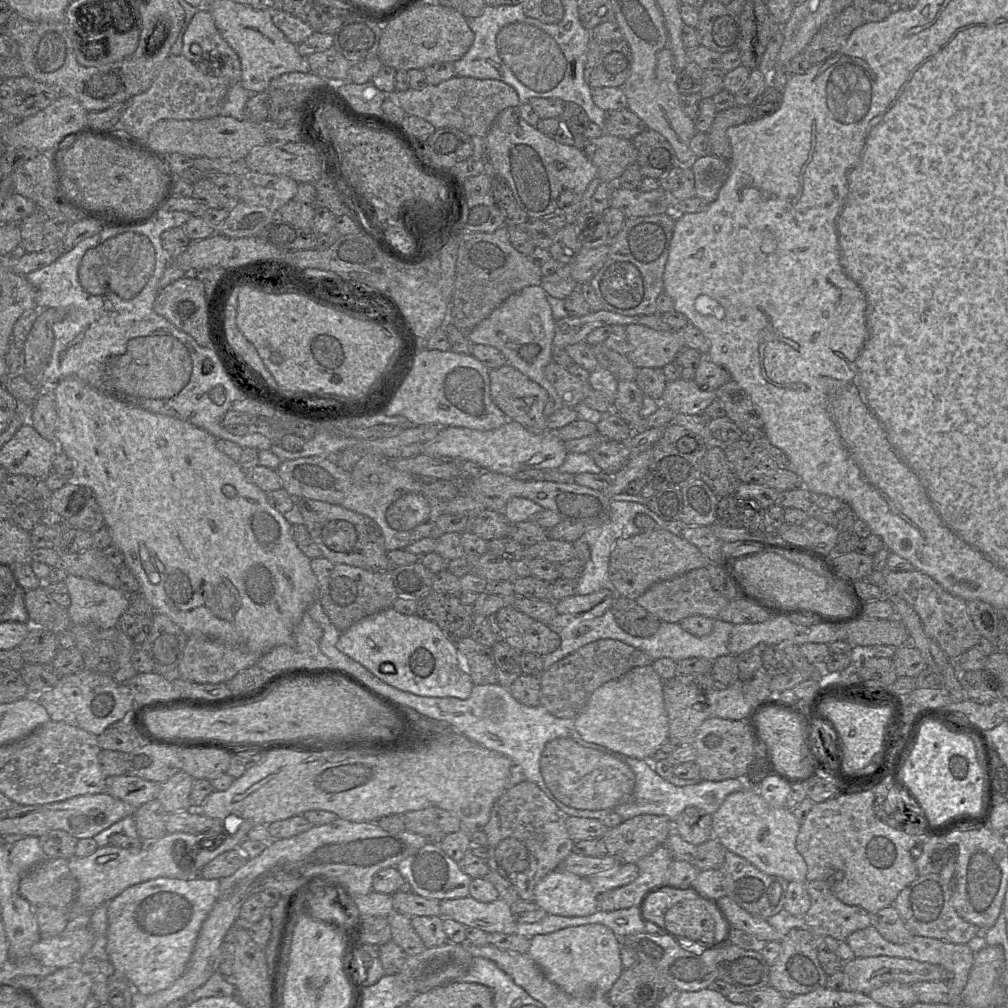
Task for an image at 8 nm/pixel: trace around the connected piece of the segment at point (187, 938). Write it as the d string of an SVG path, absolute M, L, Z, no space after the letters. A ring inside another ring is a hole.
M156 878L128 887L107 903L106 953L115 972L123 974L134 991L152 995L171 986L185 971L202 923L220 892L220 881Z

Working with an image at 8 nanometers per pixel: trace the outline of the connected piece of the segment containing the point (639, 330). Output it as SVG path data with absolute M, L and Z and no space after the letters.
M642 324L625 326L629 353L636 368L663 368L673 363L685 346L681 332L659 331Z

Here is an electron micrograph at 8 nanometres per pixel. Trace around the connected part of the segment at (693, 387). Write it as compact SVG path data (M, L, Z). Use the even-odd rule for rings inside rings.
M679 378L667 383L660 403L675 414L695 415L705 411L715 399L715 391L702 389L694 380Z

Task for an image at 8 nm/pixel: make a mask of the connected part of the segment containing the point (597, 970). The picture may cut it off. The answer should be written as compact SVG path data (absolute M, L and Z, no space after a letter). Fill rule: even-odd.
M588 924L532 936L527 955L550 982L566 994L572 997L606 996L624 969L620 947L620 938L609 928L602 924Z

